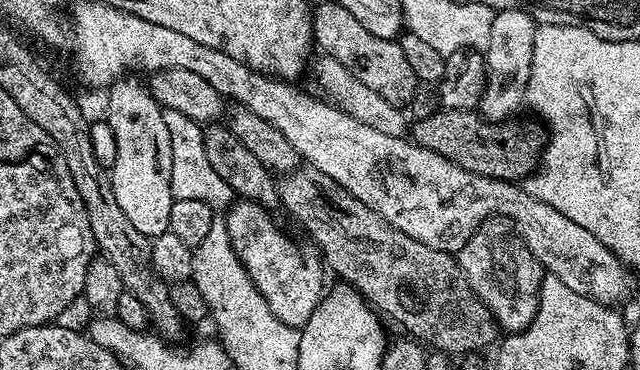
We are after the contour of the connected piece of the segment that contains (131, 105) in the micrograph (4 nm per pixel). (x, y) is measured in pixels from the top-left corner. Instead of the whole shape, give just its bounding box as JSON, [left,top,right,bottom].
[105,77,173,237]

